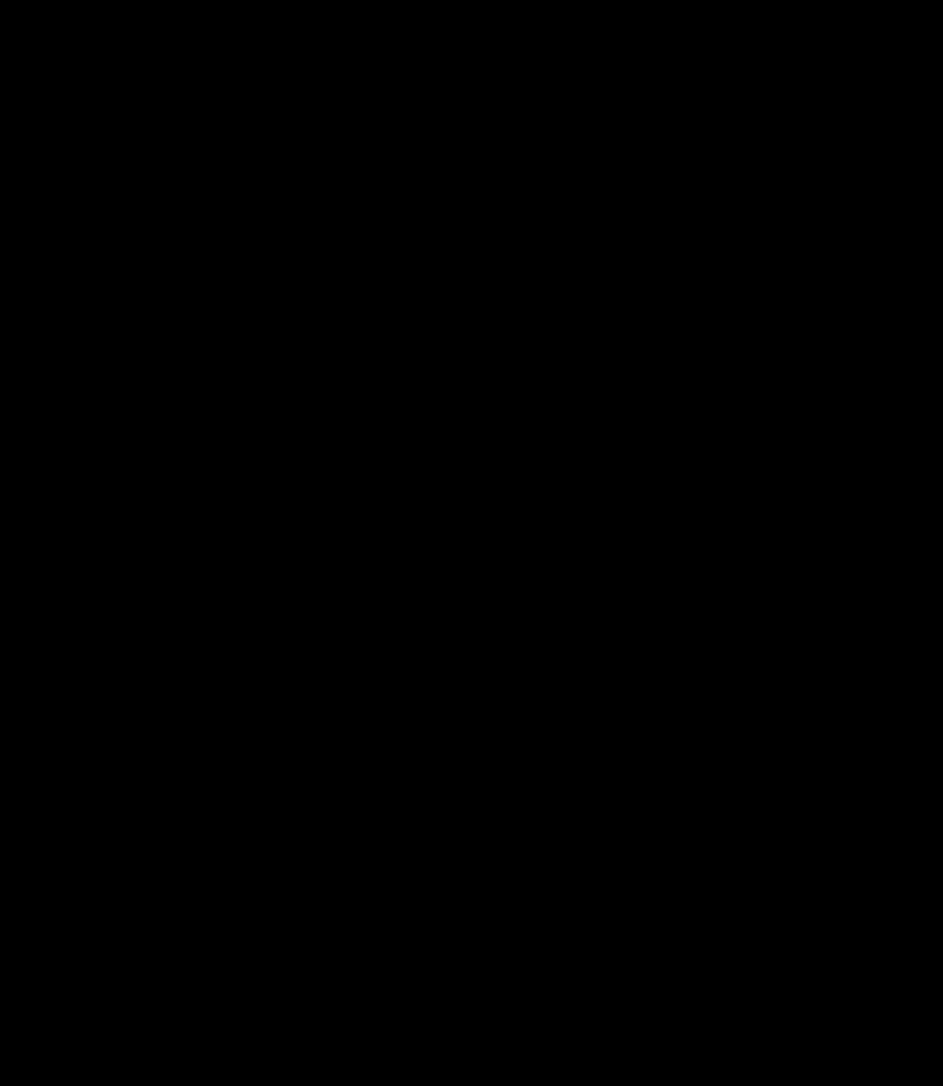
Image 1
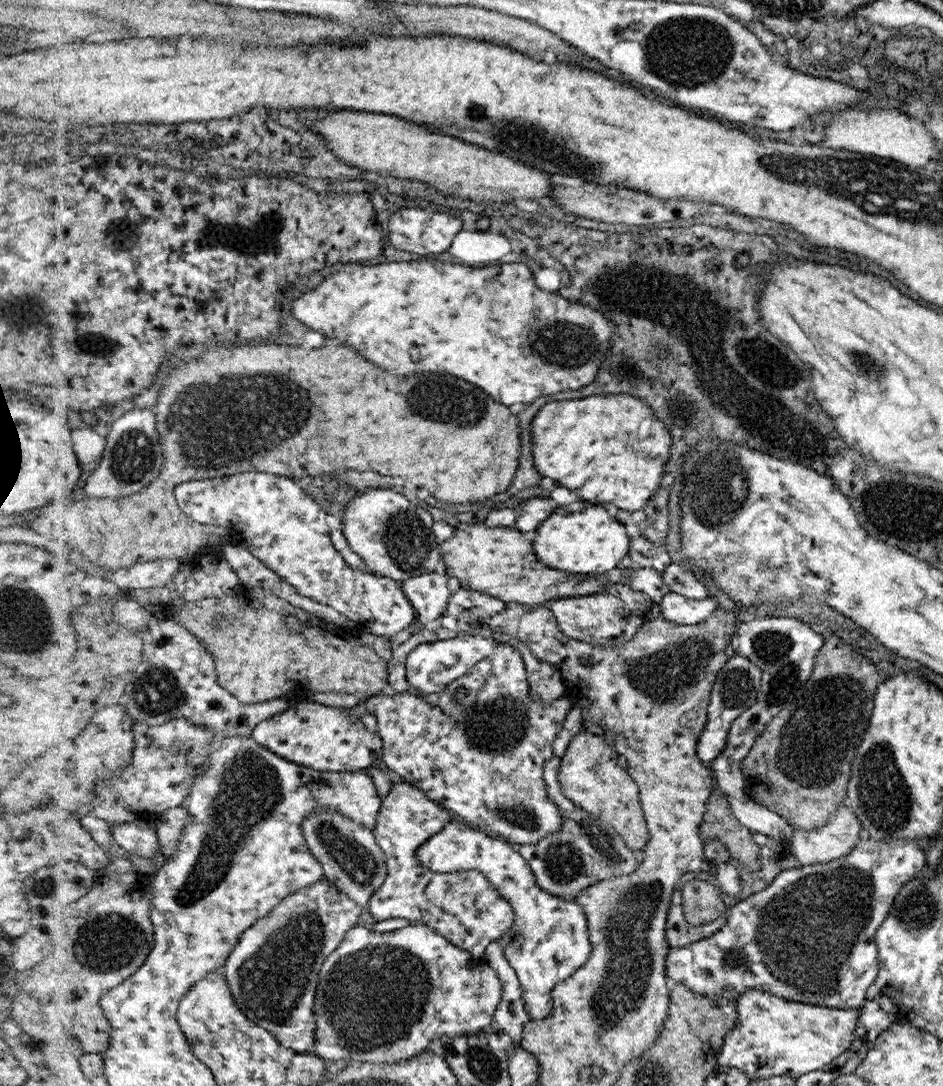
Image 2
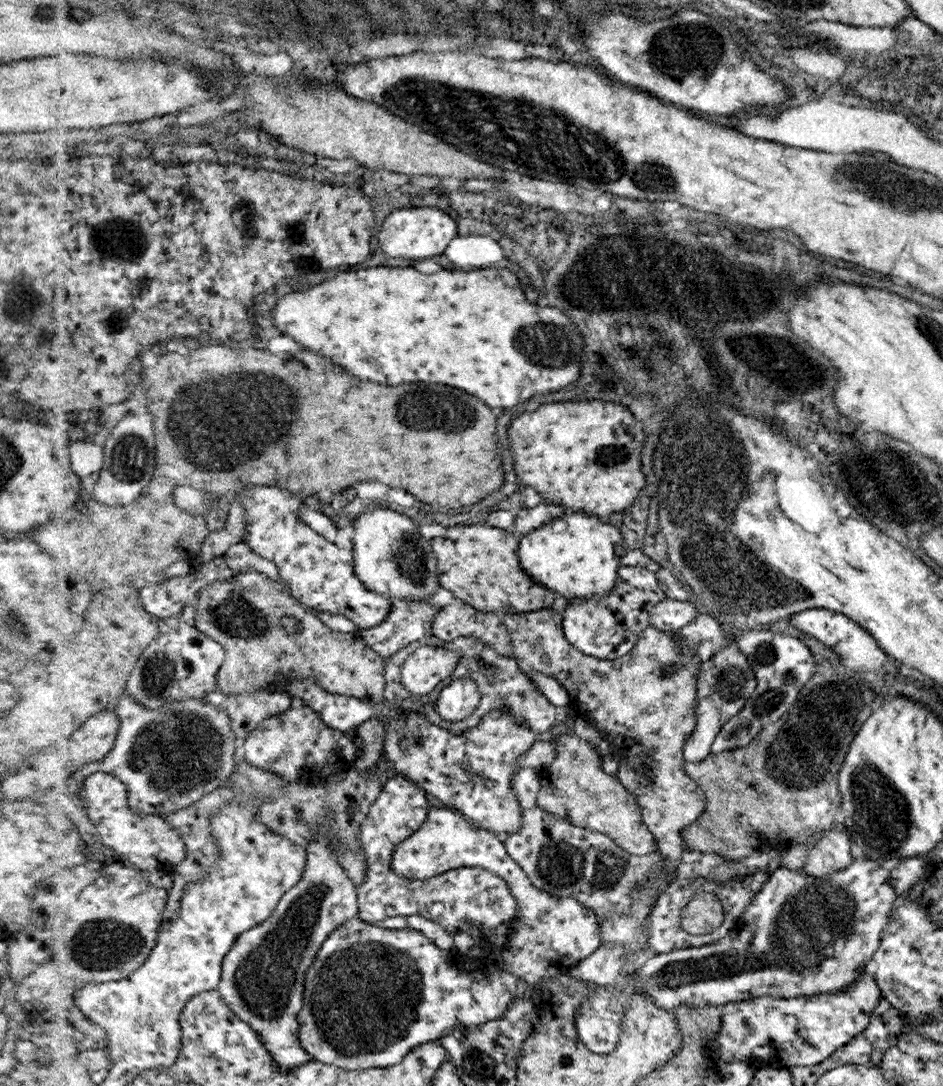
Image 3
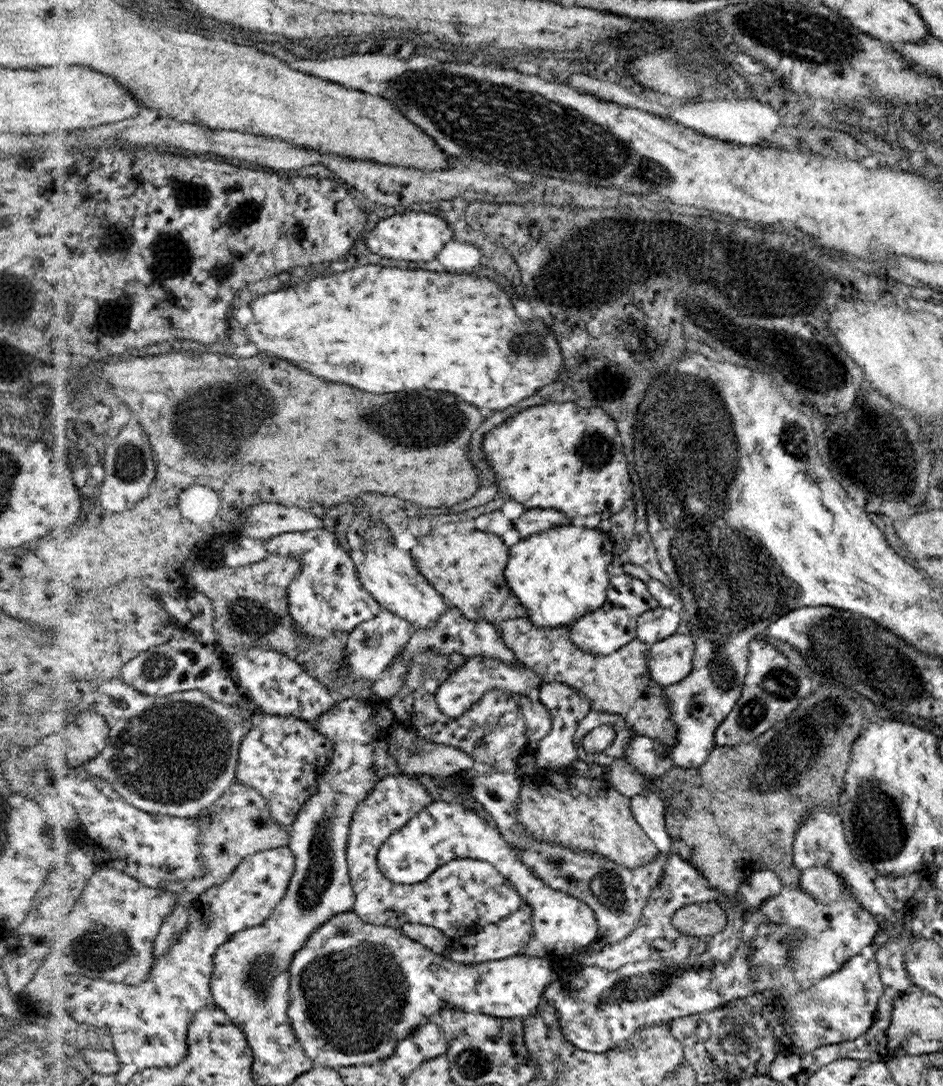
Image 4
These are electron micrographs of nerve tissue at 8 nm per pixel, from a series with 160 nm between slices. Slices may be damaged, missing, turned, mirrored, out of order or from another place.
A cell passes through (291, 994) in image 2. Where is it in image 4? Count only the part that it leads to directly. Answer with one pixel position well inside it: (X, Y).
(252, 984)

